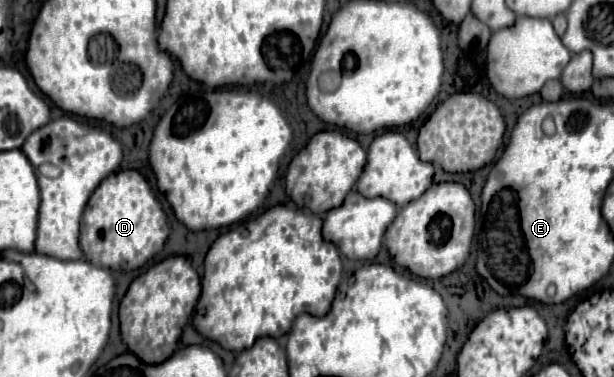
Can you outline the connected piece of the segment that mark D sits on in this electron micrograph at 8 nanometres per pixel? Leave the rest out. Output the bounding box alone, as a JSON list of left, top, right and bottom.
[80,169,170,271]

